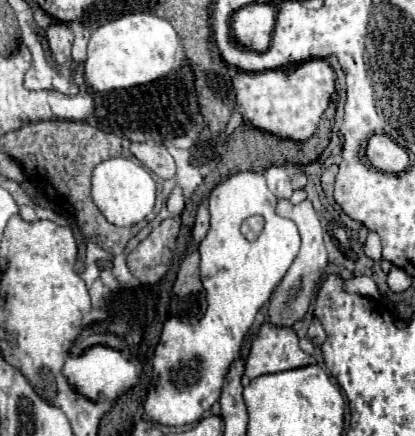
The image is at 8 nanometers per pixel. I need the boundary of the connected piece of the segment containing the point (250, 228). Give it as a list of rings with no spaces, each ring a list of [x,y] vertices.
[[[250,216],[250,218],[242,224],[242,234],[244,234],[246,240],[252,242],[252,240],[256,240],[256,238],[260,236],[262,228],[264,228],[264,218],[262,218],[262,216]]]

